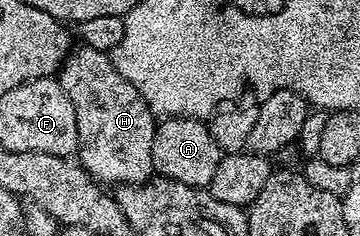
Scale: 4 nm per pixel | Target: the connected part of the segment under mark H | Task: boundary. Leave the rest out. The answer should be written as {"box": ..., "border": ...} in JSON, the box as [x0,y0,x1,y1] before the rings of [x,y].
{"box":[57,48,157,187],"border":[[[76,48],[61,66],[57,80],[77,111],[77,160],[88,175],[107,187],[142,185],[152,180],[153,135],[157,118],[141,99],[137,87],[117,71],[110,56],[99,49]]]}

